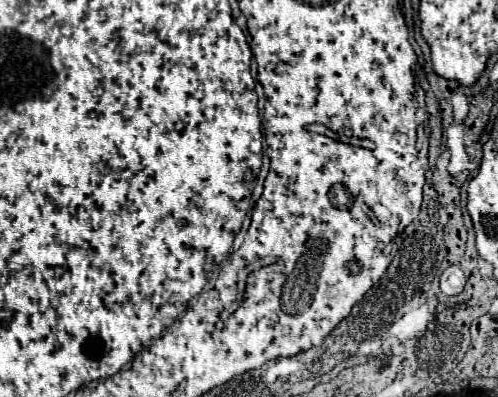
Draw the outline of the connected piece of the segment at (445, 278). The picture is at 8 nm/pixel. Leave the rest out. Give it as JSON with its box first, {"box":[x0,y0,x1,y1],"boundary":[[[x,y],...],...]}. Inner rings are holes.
{"box":[441,265,465,295],"boundary":[[[449,265],[441,275],[441,291],[445,295],[459,295],[465,287],[465,275],[459,265]]]}

